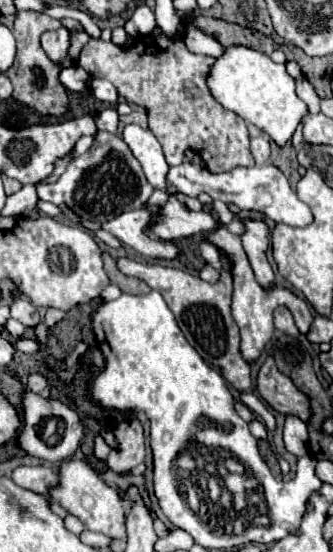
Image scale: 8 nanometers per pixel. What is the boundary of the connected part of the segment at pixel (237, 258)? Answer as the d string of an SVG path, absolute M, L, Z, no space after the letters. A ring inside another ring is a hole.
M221 202L221 204L219 204L219 220L221 220L223 228L221 228L221 230L215 230L213 234L209 234L207 240L213 242L219 250L223 250L223 252L229 256L229 260L233 262L233 286L235 286L235 290L233 290L233 318L235 318L235 322L237 322L237 326L239 326L239 330L241 330L241 356L251 364L251 362L255 362L255 360L261 356L261 352L265 350L267 342L269 342L273 336L275 330L273 310L275 310L277 306L286 305L290 308L295 324L301 334L307 334L307 332L309 332L309 326L311 326L311 322L313 322L313 316L311 316L311 312L309 312L307 302L305 302L303 298L295 296L291 290L281 288L281 286L275 286L275 288L271 288L271 290L263 290L263 288L257 284L257 280L255 280L255 276L253 276L253 270L251 270L251 264L249 264L249 260L247 260L247 256L245 256L245 250L243 250L243 246L241 246L241 238L235 236L235 234L231 234L231 232L225 228L225 224L227 224L231 218L233 218L233 214L231 214L231 212L227 210L227 206Z

